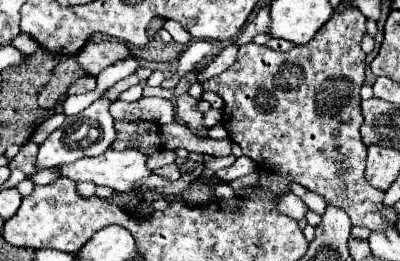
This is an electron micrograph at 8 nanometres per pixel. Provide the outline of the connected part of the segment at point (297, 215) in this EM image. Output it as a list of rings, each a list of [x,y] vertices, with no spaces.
[[[287,193],[287,197],[283,195],[277,205],[281,207],[281,213],[285,213],[287,217],[291,217],[295,221],[301,221],[305,217],[305,213],[307,213],[307,205],[293,193]]]

